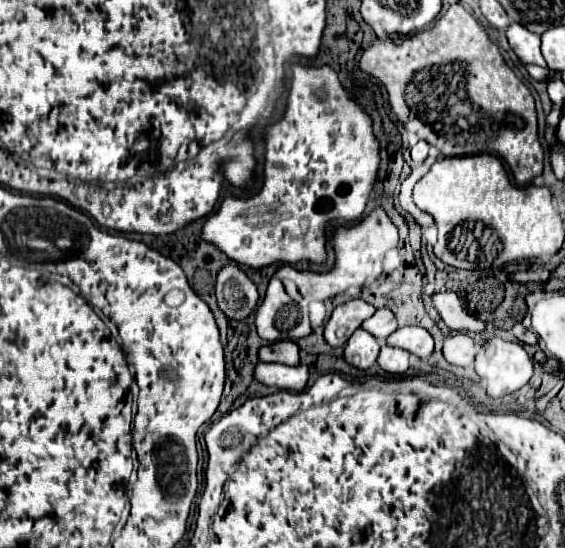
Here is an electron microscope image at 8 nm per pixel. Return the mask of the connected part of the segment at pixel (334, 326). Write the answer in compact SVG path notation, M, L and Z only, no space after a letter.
M360 298L336 306L324 328L326 342L330 346L344 346L348 342L348 338L354 334L354 330L358 330L360 324L366 318L370 318L374 312L376 312L376 308Z

